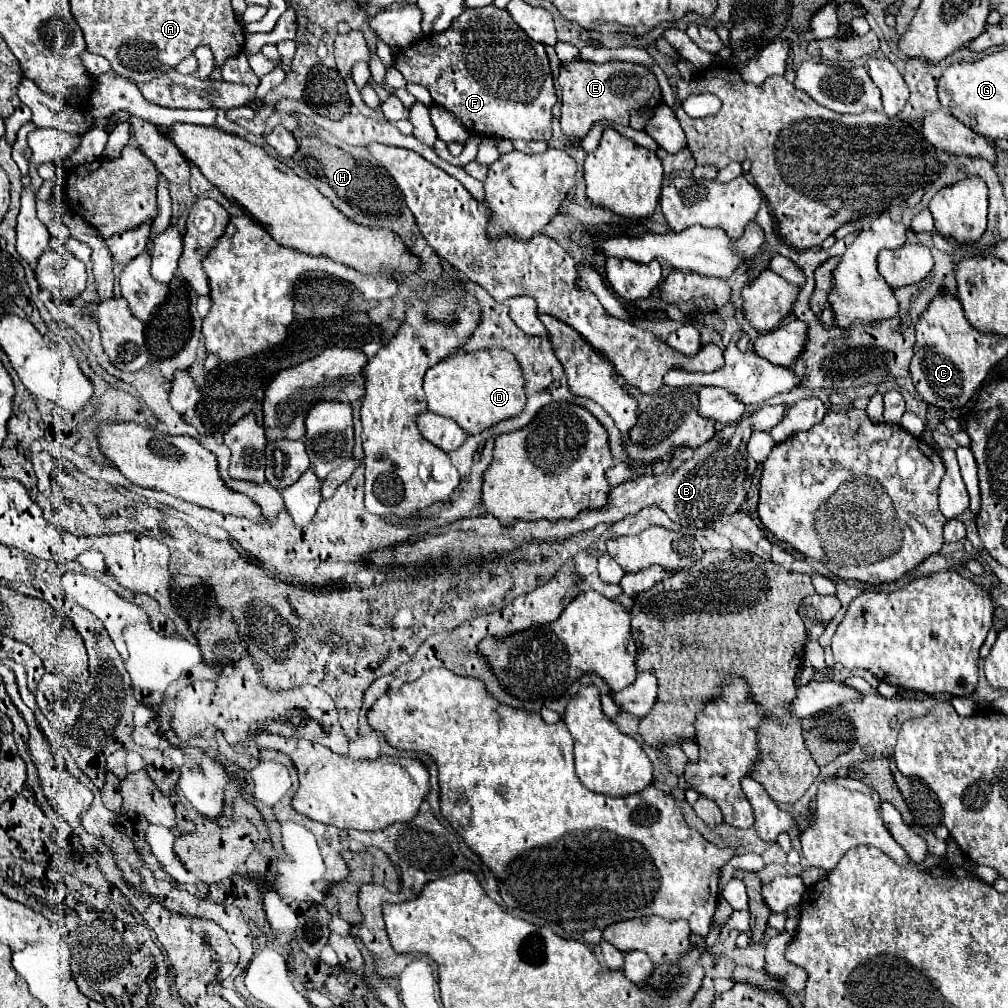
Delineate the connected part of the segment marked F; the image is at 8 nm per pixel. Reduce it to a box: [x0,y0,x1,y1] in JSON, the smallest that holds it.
[393,6,557,140]

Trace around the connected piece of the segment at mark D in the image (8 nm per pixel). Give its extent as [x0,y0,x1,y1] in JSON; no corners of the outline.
[423,348,525,434]

